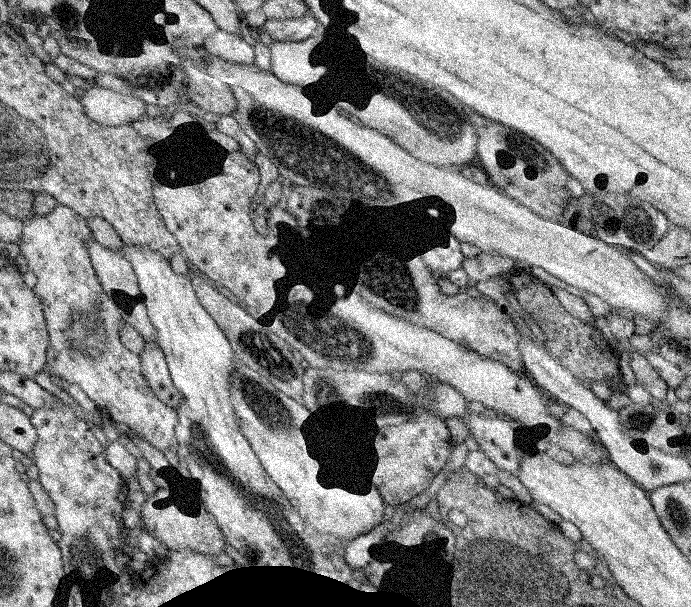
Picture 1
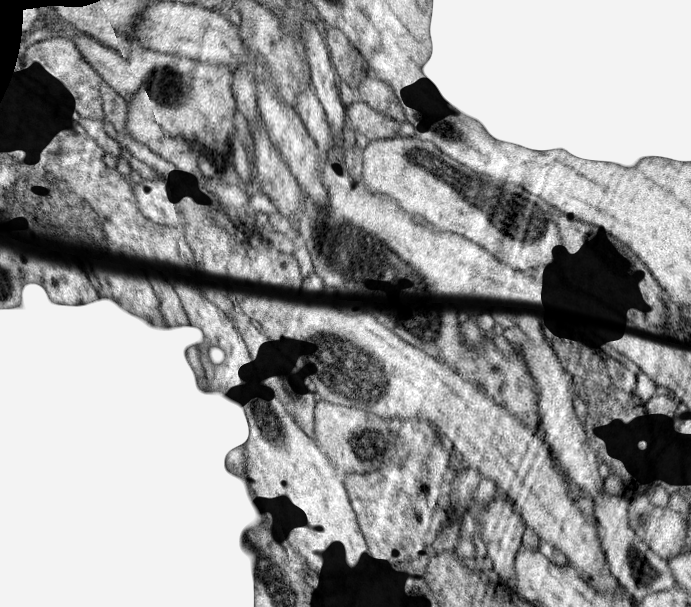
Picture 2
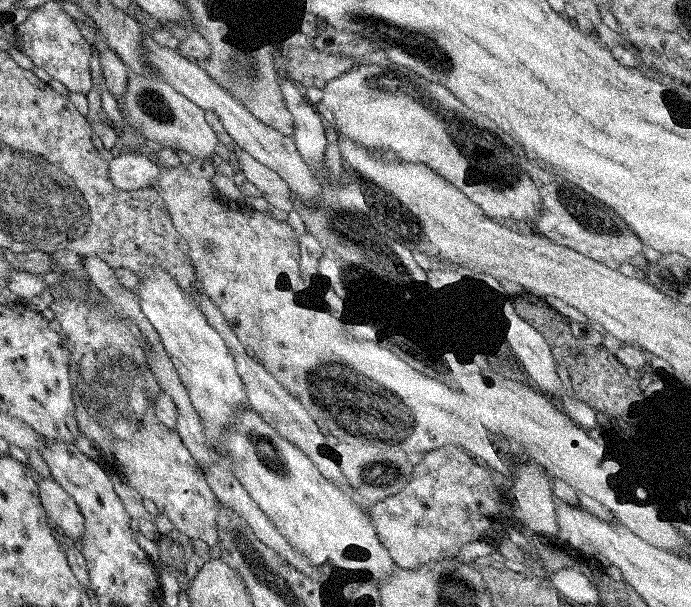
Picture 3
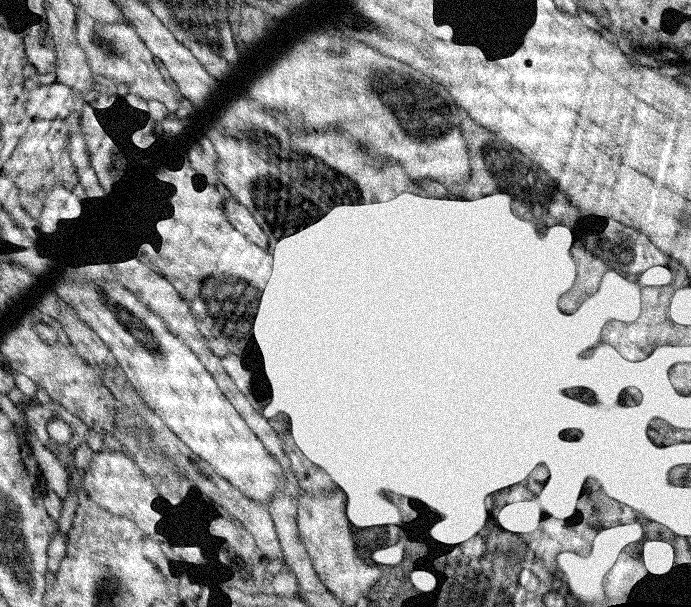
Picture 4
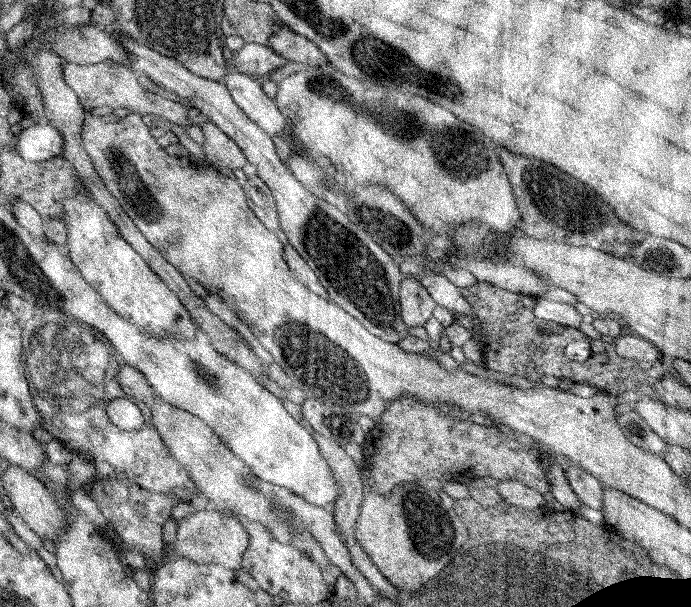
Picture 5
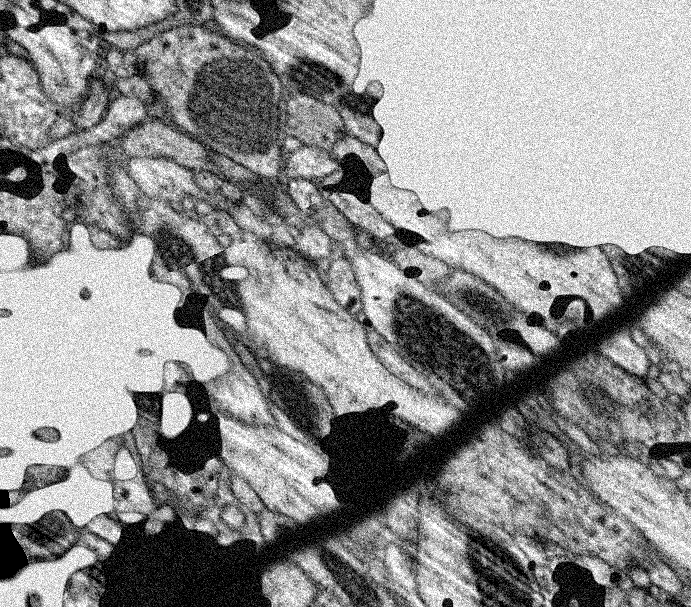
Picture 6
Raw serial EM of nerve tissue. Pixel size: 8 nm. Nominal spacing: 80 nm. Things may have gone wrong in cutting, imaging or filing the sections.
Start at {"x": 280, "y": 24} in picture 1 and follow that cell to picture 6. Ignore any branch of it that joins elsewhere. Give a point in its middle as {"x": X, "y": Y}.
{"x": 310, "y": 164}

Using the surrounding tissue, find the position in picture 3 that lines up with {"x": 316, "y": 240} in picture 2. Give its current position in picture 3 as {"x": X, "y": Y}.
{"x": 302, "y": 209}

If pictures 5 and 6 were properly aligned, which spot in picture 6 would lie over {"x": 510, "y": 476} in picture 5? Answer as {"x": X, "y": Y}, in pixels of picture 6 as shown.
{"x": 585, "y": 544}

